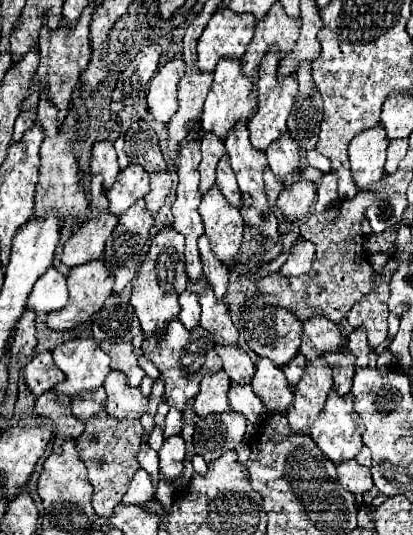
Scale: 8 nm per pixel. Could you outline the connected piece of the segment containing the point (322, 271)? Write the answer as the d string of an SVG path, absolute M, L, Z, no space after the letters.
M359 192L353 200L337 202L325 212L311 214L301 226L301 238L311 240L317 246L313 266L305 276L281 276L281 272L271 272L257 282L257 288L265 294L273 294L279 300L279 306L291 310L299 320L307 316L323 314L333 322L341 322L349 308L361 300L361 296L371 292L373 284L373 266L367 260L363 246L361 220L365 218L365 208L375 200L371 192Z

